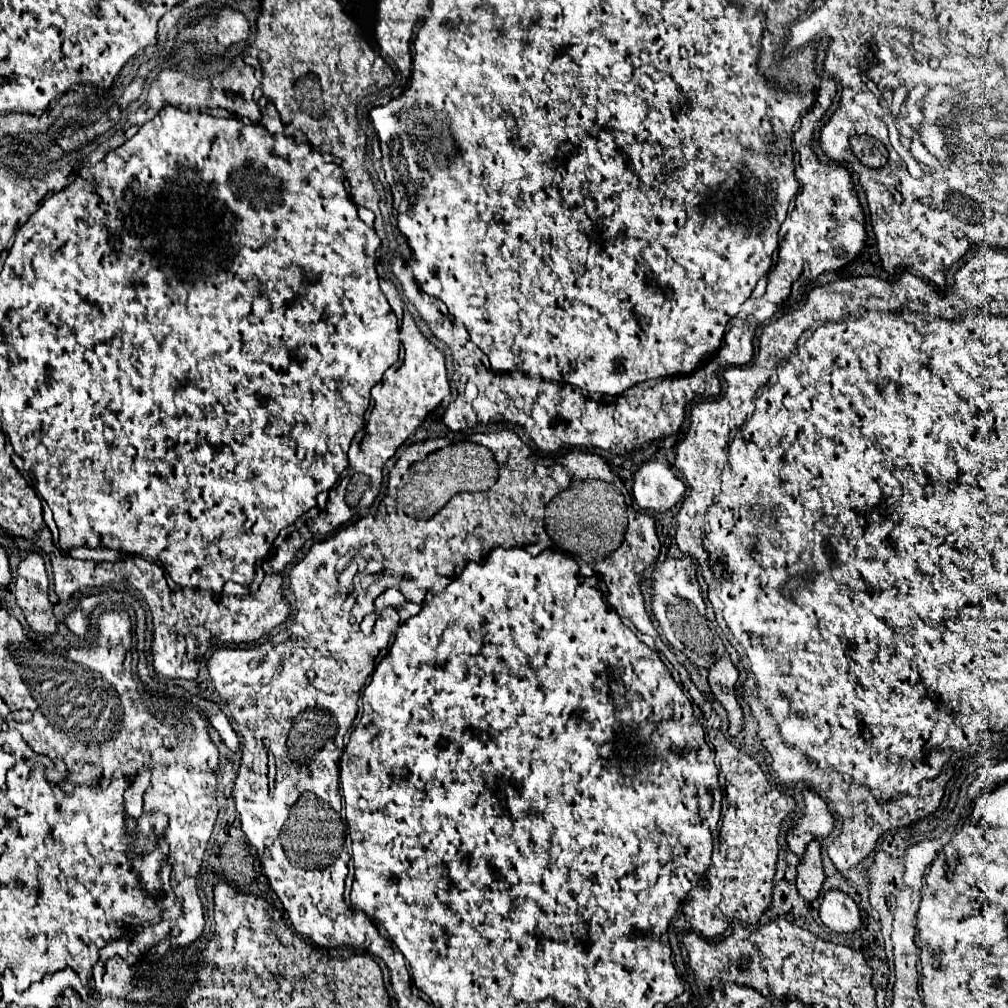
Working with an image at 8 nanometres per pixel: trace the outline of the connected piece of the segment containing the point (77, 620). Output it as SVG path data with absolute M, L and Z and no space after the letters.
M79 606L75 608L75 612L71 612L71 614L67 616L65 624L67 624L67 628L69 628L73 634L77 634L79 638L85 640L87 632L89 632L89 620L83 616L83 610L81 610Z

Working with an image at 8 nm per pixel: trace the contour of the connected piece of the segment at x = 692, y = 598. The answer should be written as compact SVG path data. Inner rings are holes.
M691 556L683 558L671 558L665 560L659 568L653 572L653 614L667 638L667 642L683 652L689 662L697 664L703 670L709 670L711 664L727 656L725 642L721 636L711 628L711 622L707 618L707 606L701 594L701 586L697 582L695 574L695 562Z

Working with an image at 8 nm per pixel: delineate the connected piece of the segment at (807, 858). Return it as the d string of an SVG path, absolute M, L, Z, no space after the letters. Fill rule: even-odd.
M811 842L807 846L805 856L801 858L801 866L797 868L797 890L807 902L813 902L819 896L823 882L825 882L825 872L821 860L821 844Z

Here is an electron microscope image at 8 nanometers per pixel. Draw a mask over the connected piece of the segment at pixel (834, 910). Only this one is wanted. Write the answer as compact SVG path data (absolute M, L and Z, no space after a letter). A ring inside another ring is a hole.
M831 890L823 896L819 916L833 932L855 932L861 928L861 914L853 898L839 890Z

